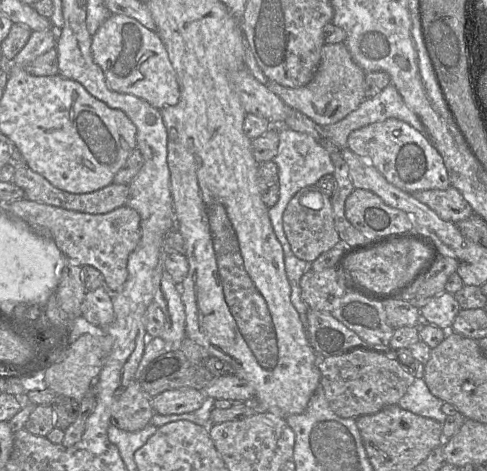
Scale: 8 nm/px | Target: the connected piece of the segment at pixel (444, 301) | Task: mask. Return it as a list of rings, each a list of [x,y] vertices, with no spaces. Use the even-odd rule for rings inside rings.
[[[444,291],[424,302],[419,309],[423,322],[444,330],[451,330],[452,323],[461,307],[453,294]]]

